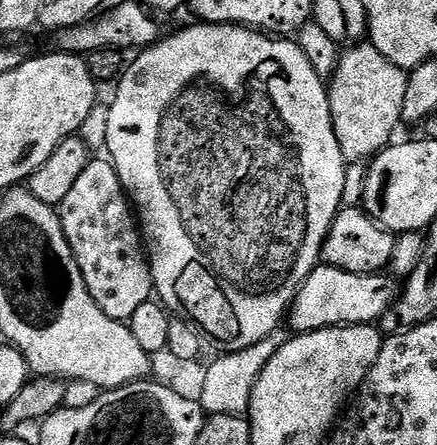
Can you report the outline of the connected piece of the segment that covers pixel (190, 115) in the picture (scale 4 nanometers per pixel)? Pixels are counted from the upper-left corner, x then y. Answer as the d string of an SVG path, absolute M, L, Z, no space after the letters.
M202 21L194 24L196 27L187 27L184 31L179 31L176 35L160 38L158 43L154 43L152 47L140 50L134 56L135 59L126 64L125 70L117 80L117 86L114 88L115 100L109 103L108 111L108 135L106 154L109 156L109 161L115 167L115 171L119 175L119 180L122 181L124 187L129 192L129 198L137 208L137 222L141 228L143 242L148 260L151 264L151 282L153 284L154 294L157 296L158 302L162 303L167 308L168 312L179 313L179 310L184 307L187 310L186 318L204 336L212 335L219 343L224 343L227 346L228 352L240 351L241 349L249 349L253 345L257 345L257 341L267 339L273 334L276 334L280 329L279 322L284 322L285 316L288 314L289 308L295 302L295 295L302 287L303 283L316 267L320 266L321 256L323 254L323 242L329 233L329 229L333 225L335 215L344 206L345 200L345 185L349 182L347 175L348 160L343 158L341 145L338 144L337 136L334 132L333 121L331 120L330 101L328 99L328 88L325 86L324 76L318 75L313 69L313 65L309 65L309 57L305 57L305 53L299 48L298 42L292 41L287 37L272 37L264 35L258 29L250 27L233 27L230 23L204 23Z

